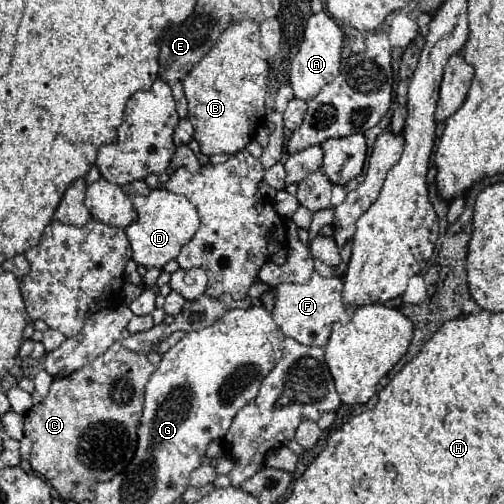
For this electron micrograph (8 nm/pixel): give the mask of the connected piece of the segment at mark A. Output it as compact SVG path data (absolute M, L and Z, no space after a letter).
M326 11L310 15L310 19L306 21L306 31L304 31L302 41L300 41L300 49L292 57L290 73L288 73L288 79L290 79L290 85L292 85L296 99L310 101L324 85L332 83L340 75L342 39L344 37L342 37L338 23Z

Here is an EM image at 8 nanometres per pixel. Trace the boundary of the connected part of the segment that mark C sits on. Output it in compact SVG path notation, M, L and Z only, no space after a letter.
M114 343L94 363L88 363L68 377L54 379L48 395L24 415L24 435L32 443L30 467L40 473L64 501L94 501L94 487L100 481L110 481L118 471L130 465L138 447L138 425L142 419L146 383L154 371L156 367L146 355Z

